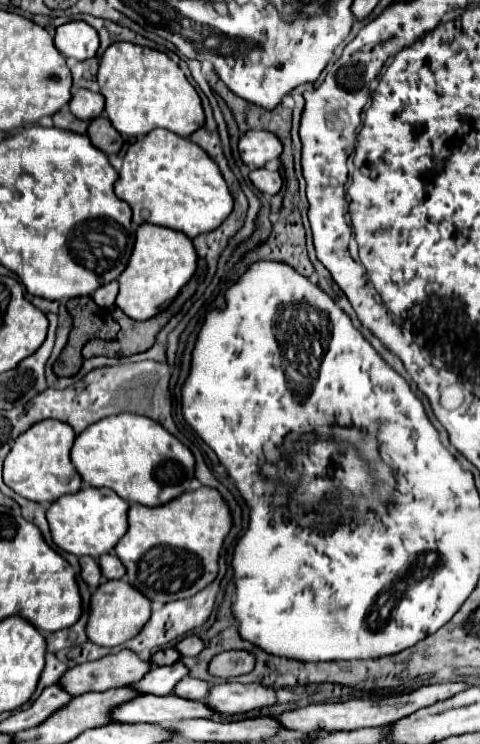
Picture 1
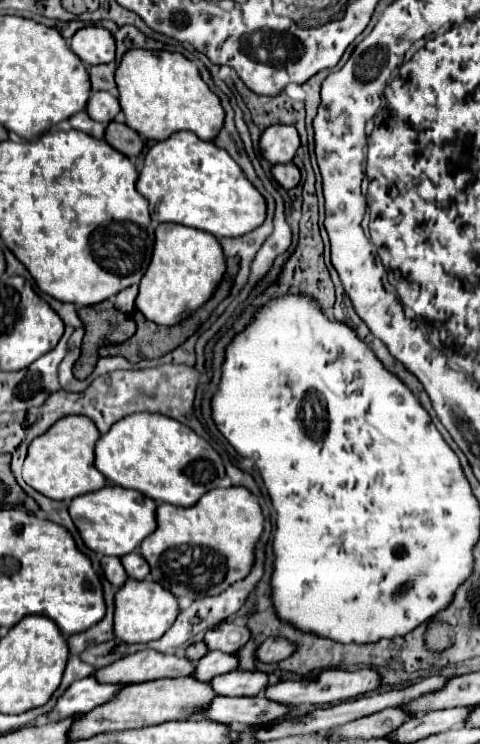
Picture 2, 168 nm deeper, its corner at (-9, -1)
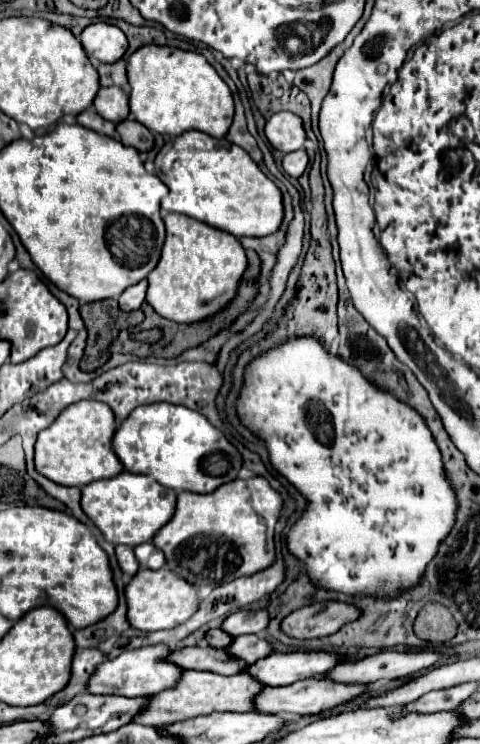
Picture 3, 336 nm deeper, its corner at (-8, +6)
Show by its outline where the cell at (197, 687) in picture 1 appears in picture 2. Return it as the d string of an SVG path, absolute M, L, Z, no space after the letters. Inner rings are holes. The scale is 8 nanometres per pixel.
M235 670L215 676L211 686L221 696L257 696L269 686L269 674L261 670Z

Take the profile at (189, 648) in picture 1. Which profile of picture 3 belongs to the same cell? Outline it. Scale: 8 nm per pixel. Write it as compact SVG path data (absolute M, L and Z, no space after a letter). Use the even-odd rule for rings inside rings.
M240 609L234 611L226 617L226 621L222 623L222 631L228 633L230 637L238 637L238 635L250 635L250 633L260 633L264 631L268 625L268 611L266 609Z

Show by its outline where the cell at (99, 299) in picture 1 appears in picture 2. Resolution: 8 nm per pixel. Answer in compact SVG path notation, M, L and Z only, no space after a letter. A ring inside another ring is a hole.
M129 286L125 290L121 290L115 298L113 298L113 304L117 310L125 312L125 314L131 314L135 310L135 298L137 298L137 286Z

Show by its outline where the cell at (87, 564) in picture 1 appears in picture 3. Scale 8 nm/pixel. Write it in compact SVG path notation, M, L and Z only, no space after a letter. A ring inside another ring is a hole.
M126 545L116 547L116 559L118 559L118 567L122 569L122 573L134 575L138 571L138 561L134 557L134 551L128 549Z

